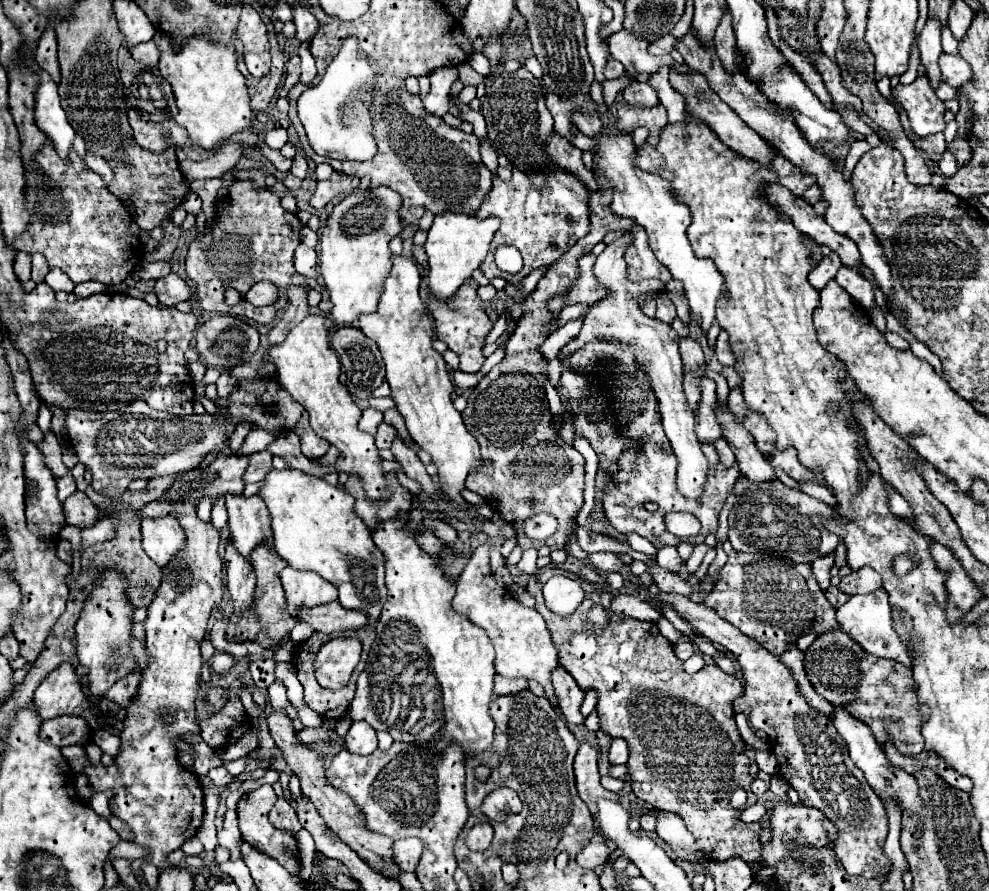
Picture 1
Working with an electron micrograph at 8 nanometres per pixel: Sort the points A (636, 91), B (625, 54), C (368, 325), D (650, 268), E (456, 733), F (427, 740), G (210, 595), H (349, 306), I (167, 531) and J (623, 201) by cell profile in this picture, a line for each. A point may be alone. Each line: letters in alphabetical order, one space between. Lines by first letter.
A
B
C
D
E F
G
H
I
J

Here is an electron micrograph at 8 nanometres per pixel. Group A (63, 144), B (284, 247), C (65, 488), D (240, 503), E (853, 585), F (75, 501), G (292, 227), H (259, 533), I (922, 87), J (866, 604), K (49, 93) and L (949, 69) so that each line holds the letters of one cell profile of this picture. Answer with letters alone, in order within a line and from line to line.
A K
B G
C
D H
E
F
I
J
L

